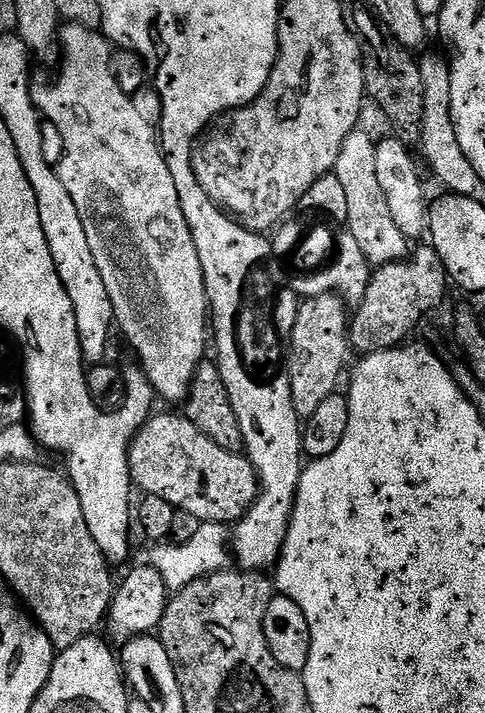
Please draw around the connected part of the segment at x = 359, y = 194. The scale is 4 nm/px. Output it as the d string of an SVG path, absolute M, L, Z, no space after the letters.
M363 130L351 132L342 142L342 151L338 154L334 175L338 178L338 182L342 182L342 191L346 194L346 231L352 235L354 242L358 242L362 254L366 254L369 264L373 266L399 264L409 255L410 241L402 234L402 230L398 230L394 217L390 215L390 206L386 206L386 194L382 194L382 185L378 183L376 145L377 141L372 140L370 133L363 132Z

